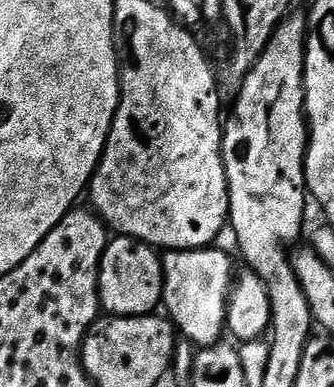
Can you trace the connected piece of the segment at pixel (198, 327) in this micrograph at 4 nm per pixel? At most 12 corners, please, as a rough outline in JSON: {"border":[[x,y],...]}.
{"border":[[167,250],[165,314],[196,345],[227,326],[230,259]]}

